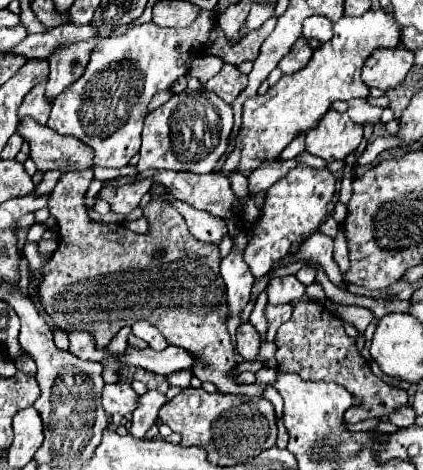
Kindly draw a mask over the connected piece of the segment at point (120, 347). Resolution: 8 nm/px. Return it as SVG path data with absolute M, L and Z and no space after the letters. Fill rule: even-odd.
M123 327L123 329L111 339L109 349L113 349L113 353L125 353L125 349L129 347L129 343L127 343L129 333L131 333L131 327Z

